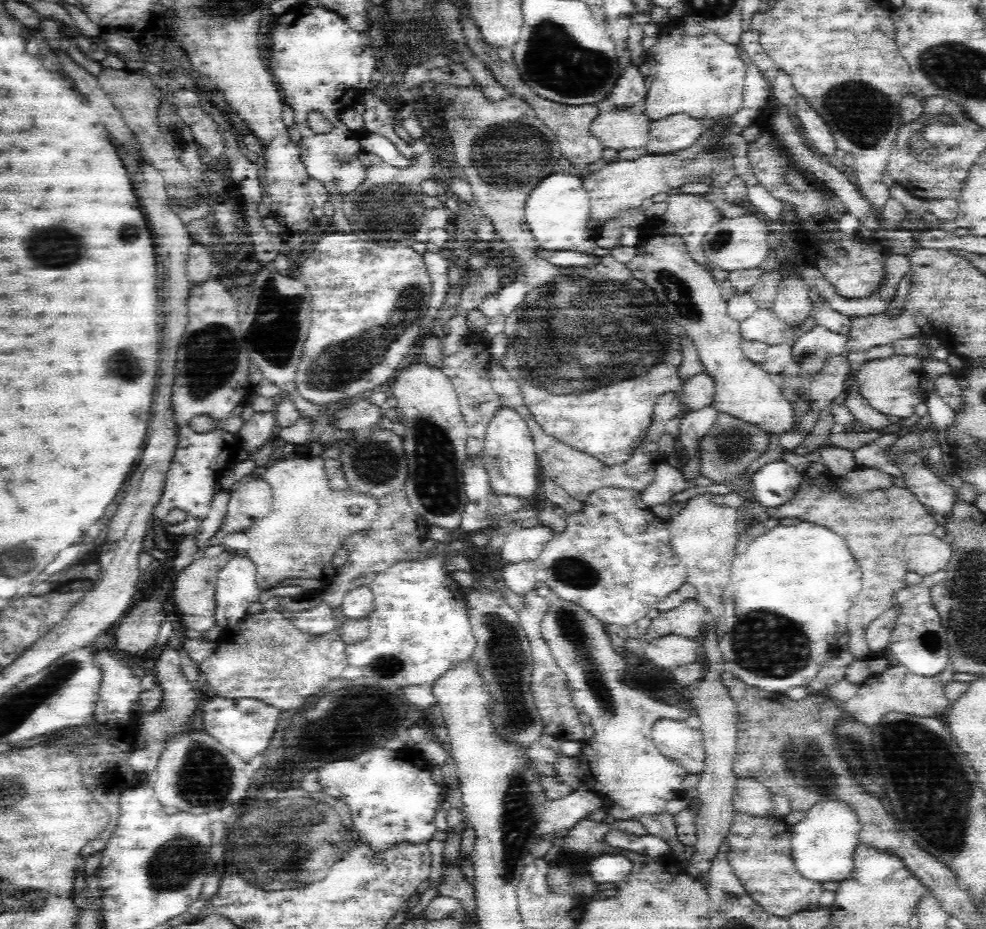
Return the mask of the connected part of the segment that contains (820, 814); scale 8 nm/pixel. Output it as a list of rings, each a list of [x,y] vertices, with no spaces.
[[[828,796],[824,800],[818,800],[808,808],[806,818],[796,826],[792,826],[790,830],[792,830],[794,864],[806,880],[826,884],[850,878],[850,874],[854,872],[854,854],[858,846],[864,844],[860,840],[862,824],[850,802],[846,802],[840,796]]]

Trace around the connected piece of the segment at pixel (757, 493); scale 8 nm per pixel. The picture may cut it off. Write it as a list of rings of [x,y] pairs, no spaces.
[[[770,462],[754,474],[754,498],[768,510],[788,504],[802,486],[802,476],[786,462]]]

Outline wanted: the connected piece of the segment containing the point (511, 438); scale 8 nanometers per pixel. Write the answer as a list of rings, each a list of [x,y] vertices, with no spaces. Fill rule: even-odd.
[[[502,408],[498,410],[498,414],[494,414],[494,420],[486,430],[486,442],[482,454],[484,454],[482,464],[490,478],[492,492],[500,496],[532,498],[538,486],[542,486],[542,482],[538,482],[538,474],[540,474],[538,468],[542,468],[542,460],[538,460],[538,450],[534,446],[532,432],[524,422],[524,418],[520,418],[520,414],[516,414],[514,410]]]

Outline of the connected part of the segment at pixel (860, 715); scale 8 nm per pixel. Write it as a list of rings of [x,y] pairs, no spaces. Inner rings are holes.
[[[890,666],[882,676],[872,676],[866,680],[858,694],[842,704],[844,714],[852,716],[860,724],[866,724],[870,728],[876,728],[882,718],[888,714],[912,714],[912,716],[922,716],[922,718],[944,718],[946,712],[952,706],[952,700],[946,698],[944,694],[944,684],[938,680],[938,676],[918,676],[908,672],[906,666]]]

